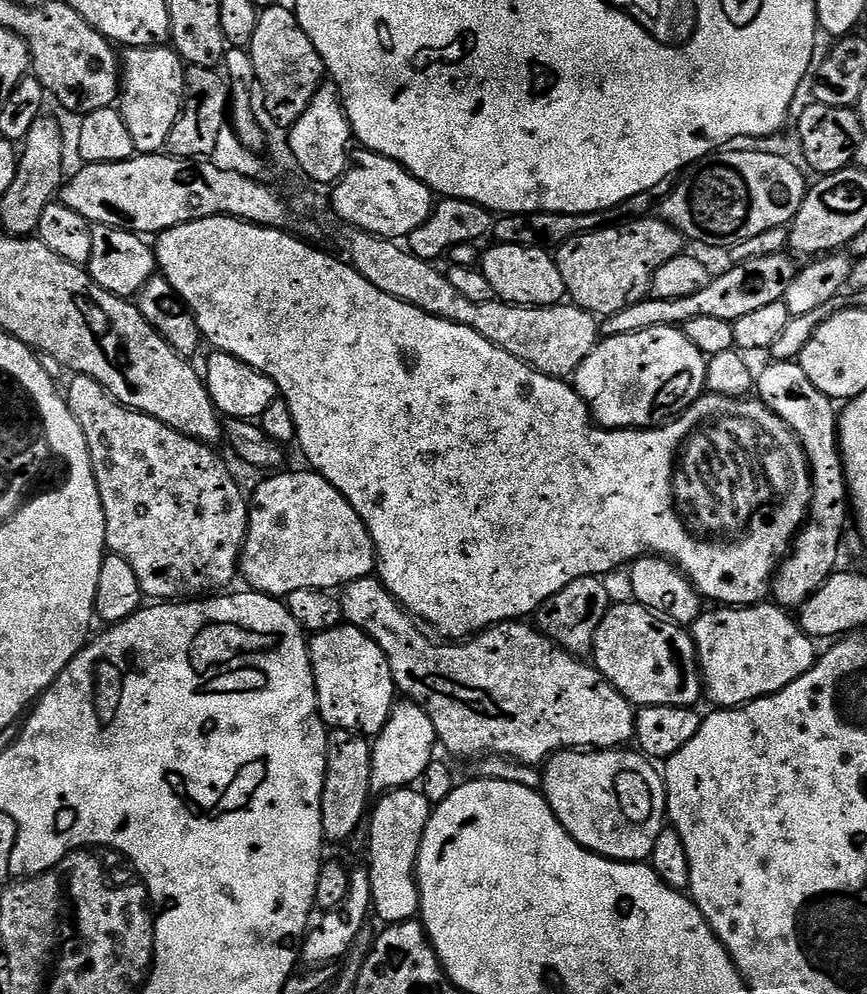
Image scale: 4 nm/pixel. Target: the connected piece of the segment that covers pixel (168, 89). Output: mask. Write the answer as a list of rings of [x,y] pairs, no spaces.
[[[168,46],[128,48],[122,56],[122,87],[118,111],[134,138],[140,154],[160,154],[167,149],[170,130],[184,107],[184,74],[186,65],[179,54]]]

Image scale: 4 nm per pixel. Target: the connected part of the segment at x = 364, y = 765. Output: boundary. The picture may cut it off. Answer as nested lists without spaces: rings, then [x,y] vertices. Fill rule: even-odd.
[[[331,729],[328,733],[328,749],[326,750],[326,778],[322,790],[322,830],[325,841],[340,844],[348,840],[356,831],[361,831],[366,817],[370,812],[370,800],[372,790],[372,744],[369,737],[359,736],[357,732],[350,730]]]

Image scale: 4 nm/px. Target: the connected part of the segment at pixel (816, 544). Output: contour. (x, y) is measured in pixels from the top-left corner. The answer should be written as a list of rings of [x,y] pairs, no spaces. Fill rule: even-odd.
[[[777,360],[768,362],[764,369],[759,369],[754,380],[755,395],[762,401],[773,417],[785,428],[789,428],[800,439],[808,466],[812,470],[812,505],[808,507],[808,515],[804,527],[796,533],[790,551],[781,559],[770,585],[770,596],[779,607],[785,610],[799,609],[820,587],[828,581],[828,577],[837,571],[836,559],[840,556],[840,539],[844,536],[844,523],[850,520],[850,497],[848,479],[844,476],[844,459],[840,456],[840,425],[838,423],[837,405],[814,382],[810,382],[806,370],[796,360]]]

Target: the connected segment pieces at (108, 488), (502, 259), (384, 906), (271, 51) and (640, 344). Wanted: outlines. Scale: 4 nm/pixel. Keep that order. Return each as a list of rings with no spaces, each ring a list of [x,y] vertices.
[[[76,374],[71,379],[68,392],[66,388],[66,403],[90,450],[98,494],[106,514],[107,551],[130,562],[145,597],[153,596],[151,599],[156,602],[200,598],[213,590],[227,589],[224,587],[238,576],[240,552],[248,533],[249,505],[231,470],[212,453],[209,445],[184,436],[144,412],[125,408],[94,378]]]
[[[496,242],[493,245],[493,248],[483,249],[478,267],[486,274],[490,286],[494,286],[497,300],[505,304],[523,304],[525,308],[548,308],[565,299],[562,274],[551,251],[521,244]]]
[[[409,786],[407,788],[397,788],[395,792],[385,792],[379,797],[380,800],[375,801],[374,807],[370,812],[370,819],[366,824],[366,832],[368,828],[368,861],[366,861],[366,867],[368,873],[370,874],[370,894],[372,895],[372,910],[375,916],[375,919],[384,920],[385,925],[390,924],[401,924],[407,920],[417,919],[418,913],[420,911],[420,891],[416,885],[416,863],[418,862],[418,854],[420,853],[420,847],[422,846],[422,838],[426,834],[426,826],[430,822],[432,817],[433,804],[425,798],[423,792],[417,790],[415,787]]]
[[[276,2],[259,13],[252,43],[246,50],[252,56],[255,83],[260,83],[264,91],[264,108],[269,118],[283,130],[291,129],[292,124],[306,114],[310,98],[314,98],[326,80],[324,63],[318,50],[314,50],[314,42],[310,42],[306,30],[302,30],[295,11]]]
[[[676,326],[604,336],[574,373],[574,387],[599,427],[654,428],[676,419],[705,395],[708,360]]]

